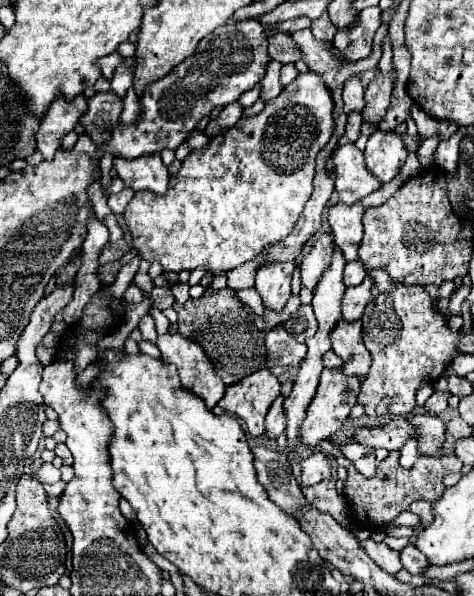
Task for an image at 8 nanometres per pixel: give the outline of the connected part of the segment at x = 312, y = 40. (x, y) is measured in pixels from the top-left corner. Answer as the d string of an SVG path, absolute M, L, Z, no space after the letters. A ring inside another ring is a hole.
M381 24L374 36L372 54L367 59L359 60L359 62L341 60L341 58L333 52L333 42L317 40L317 38L311 34L309 28L303 28L303 30L297 30L297 32L291 34L291 36L293 36L293 42L295 42L297 48L301 50L301 58L303 58L303 62L305 62L311 70L315 70L315 72L321 74L321 78L325 80L325 84L329 86L329 90L331 90L331 94L333 94L333 102L335 102L335 110L333 110L333 114L335 114L335 136L341 136L341 132L343 132L343 128L345 128L345 122L347 122L347 114L343 112L343 100L341 100L343 82L349 78L349 74L359 74L359 72L363 72L363 70L377 68L382 56L382 40L388 35L388 28L388 24Z

